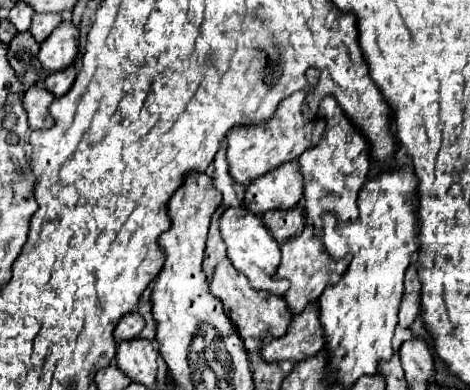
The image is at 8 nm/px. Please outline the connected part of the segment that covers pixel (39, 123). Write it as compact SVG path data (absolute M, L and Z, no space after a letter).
M32 87L24 95L24 109L28 115L30 129L50 129L54 125L48 107L54 101L54 95L48 93L48 89Z

